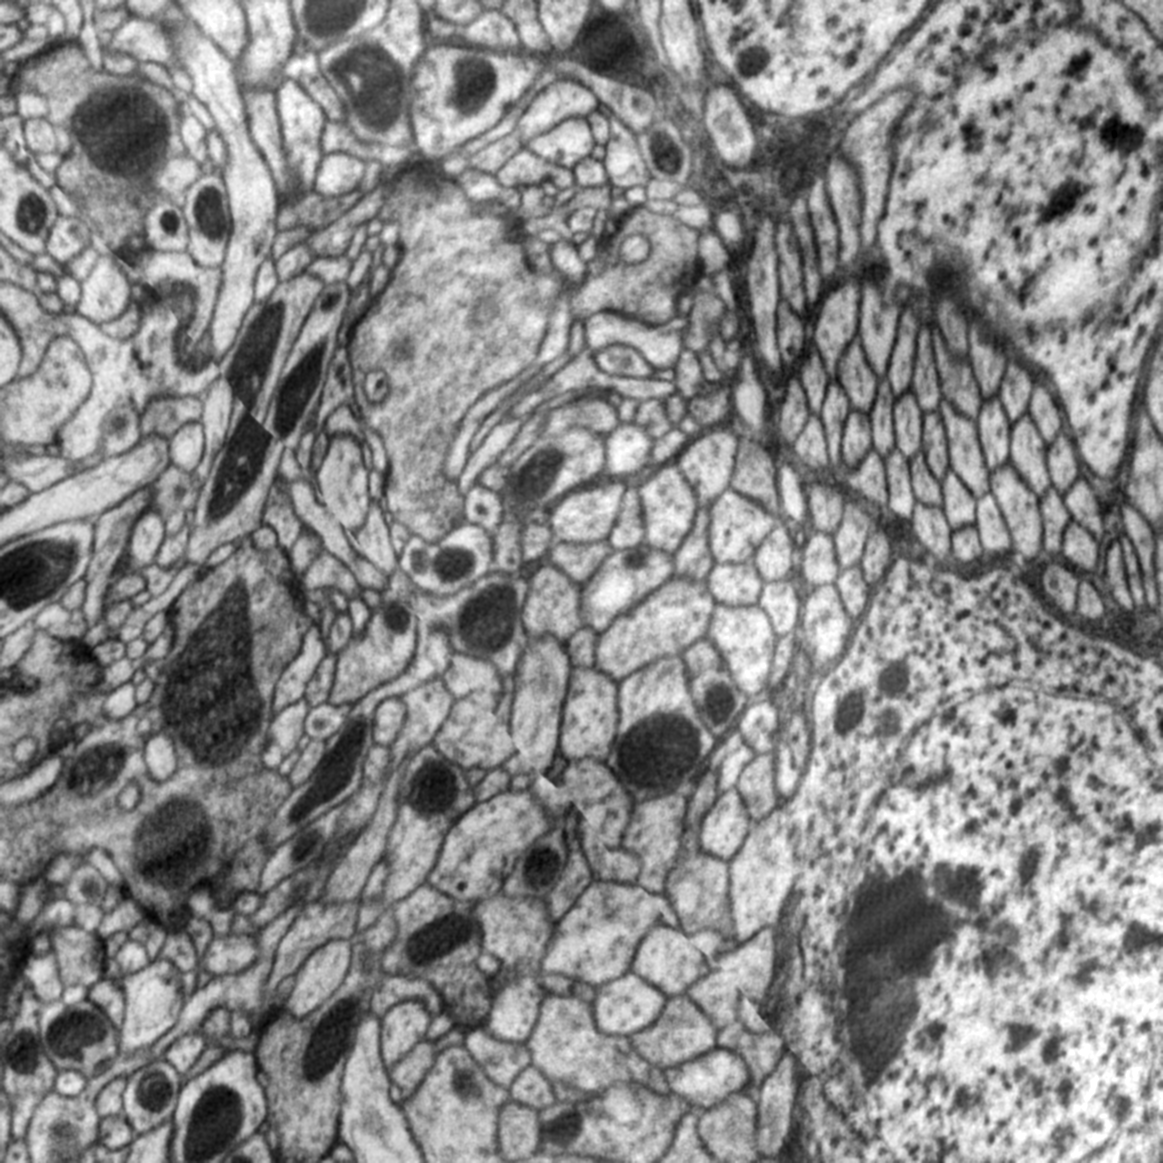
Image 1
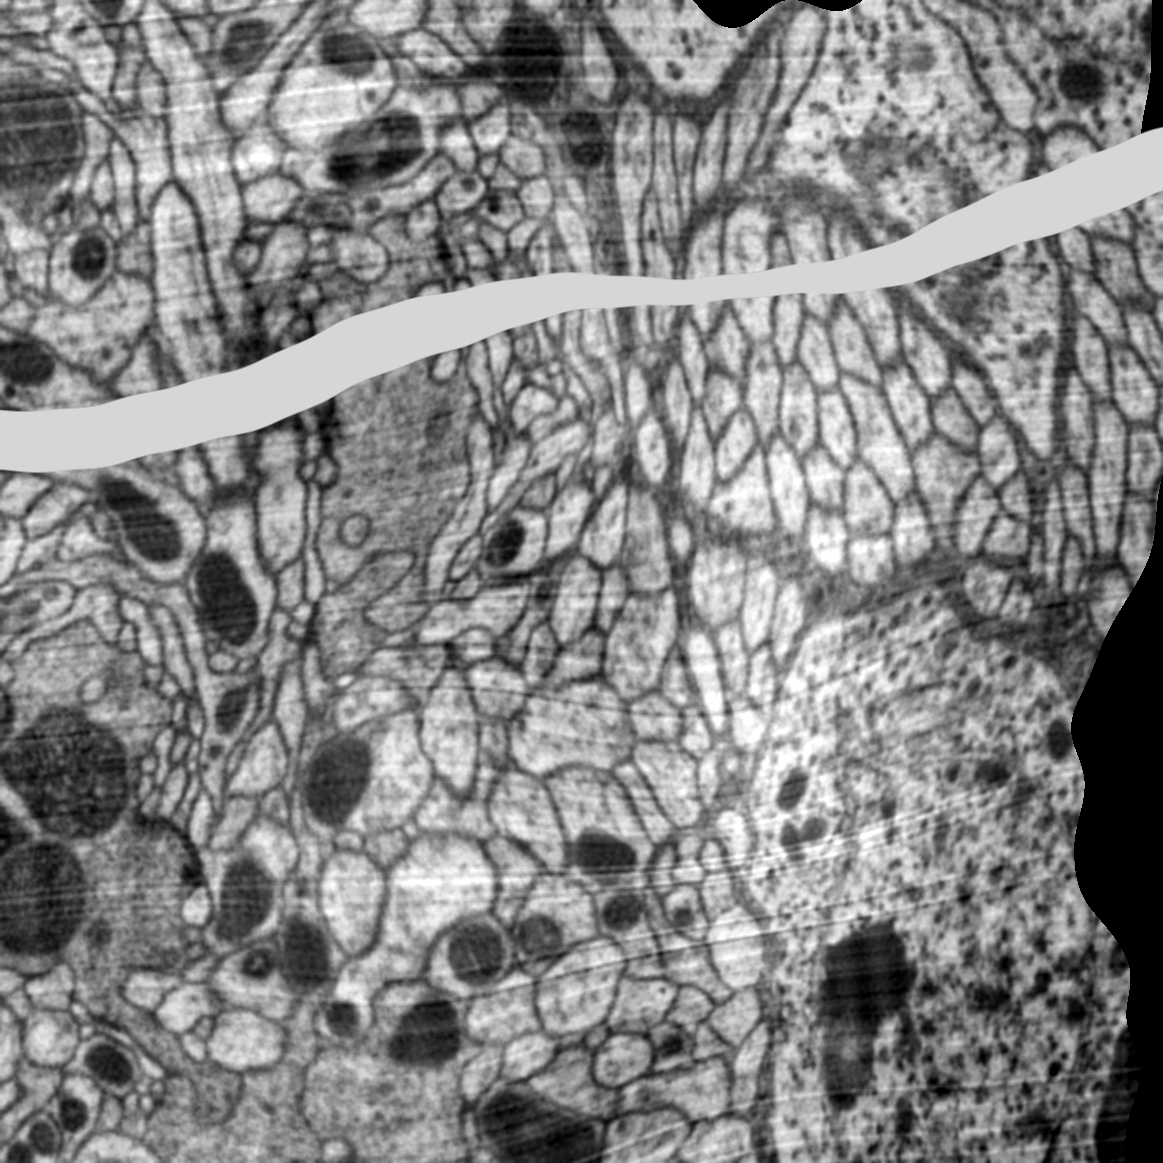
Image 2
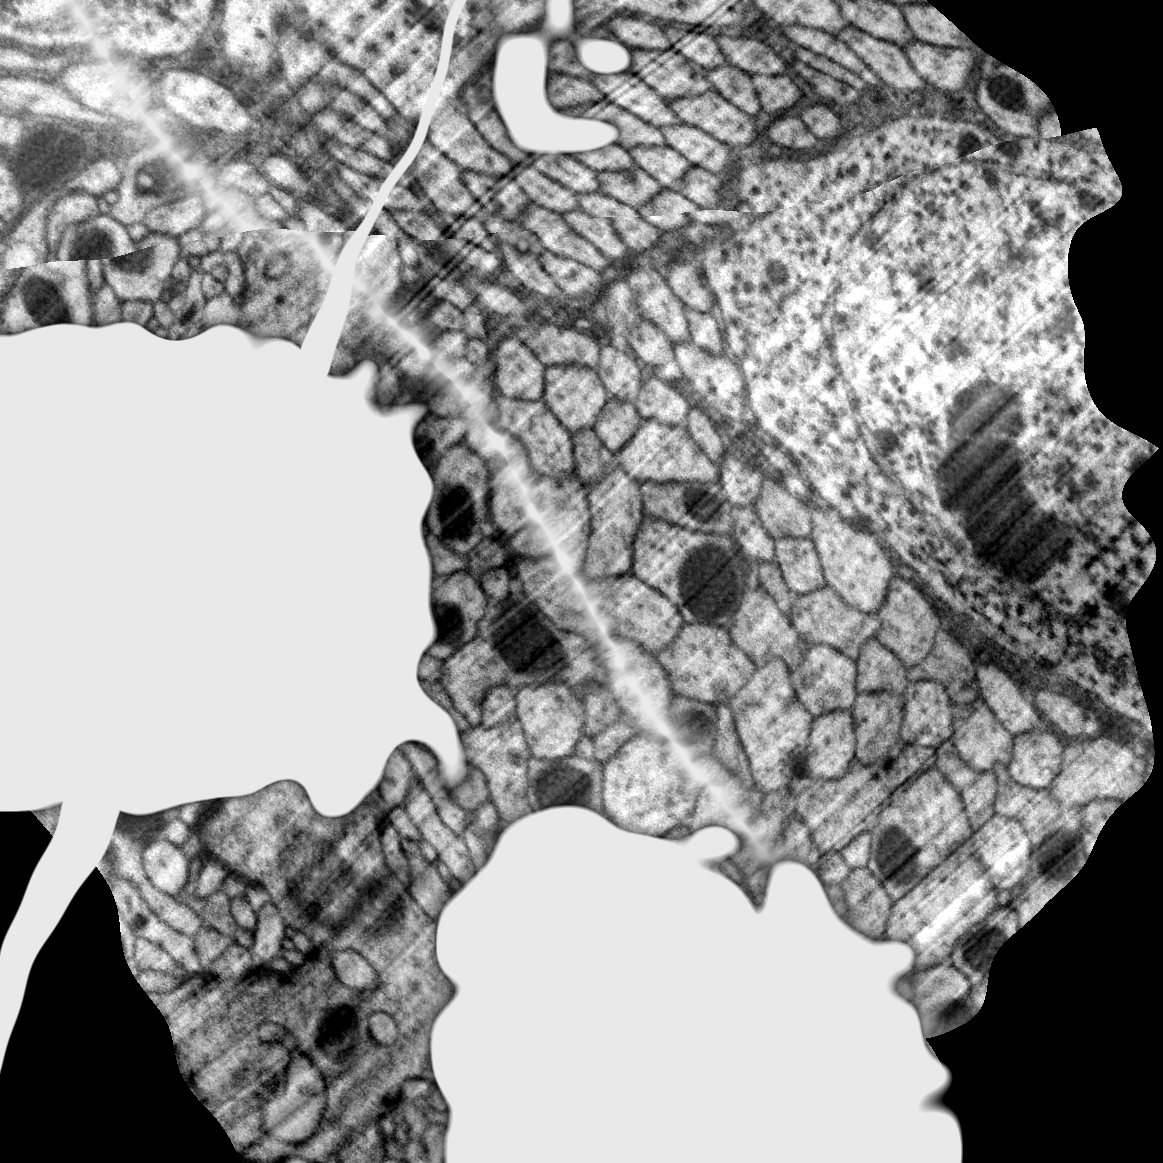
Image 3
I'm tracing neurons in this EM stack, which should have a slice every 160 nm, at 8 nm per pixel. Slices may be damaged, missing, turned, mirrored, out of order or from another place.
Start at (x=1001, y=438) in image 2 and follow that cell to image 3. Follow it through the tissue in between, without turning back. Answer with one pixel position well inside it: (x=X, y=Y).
(x=701, y=48)

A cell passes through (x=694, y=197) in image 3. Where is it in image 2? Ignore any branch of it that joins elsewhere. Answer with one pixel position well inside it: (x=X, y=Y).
(x=873, y=560)

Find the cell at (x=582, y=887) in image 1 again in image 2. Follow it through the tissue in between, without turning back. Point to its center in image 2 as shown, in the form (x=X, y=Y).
(x=517, y=866)

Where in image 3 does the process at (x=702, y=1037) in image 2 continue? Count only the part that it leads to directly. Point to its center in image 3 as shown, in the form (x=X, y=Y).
(x=949, y=661)

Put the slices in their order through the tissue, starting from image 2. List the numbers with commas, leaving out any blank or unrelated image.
2, 1, 3

